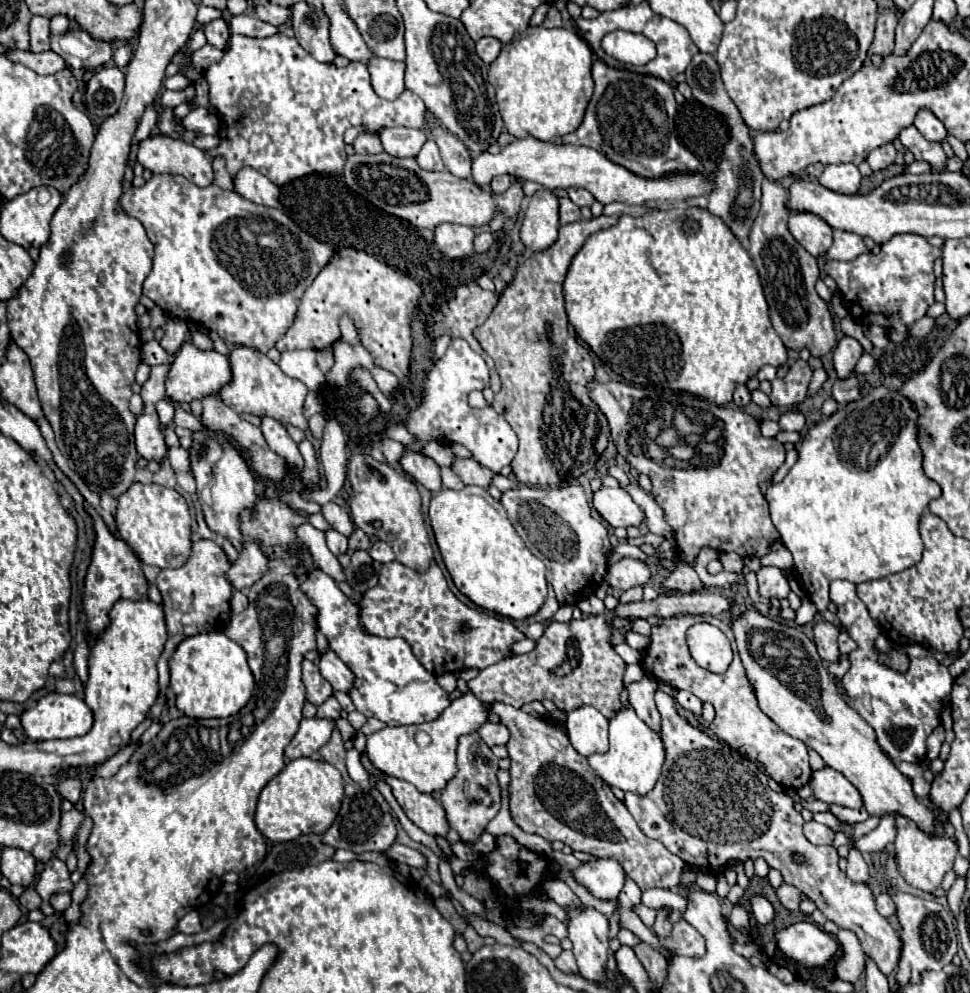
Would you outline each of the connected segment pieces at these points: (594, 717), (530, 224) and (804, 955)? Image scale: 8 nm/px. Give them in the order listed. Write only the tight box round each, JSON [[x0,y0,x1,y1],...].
[[566,706,608,756],[520,192,558,252],[775,922,838,968]]

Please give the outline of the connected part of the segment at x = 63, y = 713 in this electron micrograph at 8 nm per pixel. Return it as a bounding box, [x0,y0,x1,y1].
[20,692,94,740]

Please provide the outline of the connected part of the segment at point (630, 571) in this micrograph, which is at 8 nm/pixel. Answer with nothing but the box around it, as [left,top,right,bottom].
[606,558,652,590]

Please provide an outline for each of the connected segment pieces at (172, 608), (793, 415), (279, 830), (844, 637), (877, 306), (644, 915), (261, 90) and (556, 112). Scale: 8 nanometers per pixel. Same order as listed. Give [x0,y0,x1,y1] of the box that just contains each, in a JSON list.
[[156,540,232,688],[778,410,806,432],[256,728,348,842],[838,631,856,654],[824,234,940,342],[634,904,656,928],[204,32,426,186],[488,26,594,142]]

